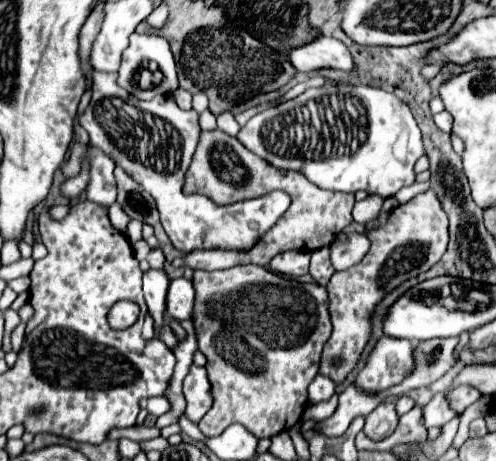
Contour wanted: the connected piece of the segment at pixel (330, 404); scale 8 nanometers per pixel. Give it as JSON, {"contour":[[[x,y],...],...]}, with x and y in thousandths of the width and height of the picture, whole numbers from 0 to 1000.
{"contour":[[[669,859],[665,868],[657,868],[649,876],[637,876],[637,881],[621,881],[617,894],[613,894],[613,915],[621,915],[621,911],[653,915],[677,894],[677,885],[681,885],[681,859]]]}

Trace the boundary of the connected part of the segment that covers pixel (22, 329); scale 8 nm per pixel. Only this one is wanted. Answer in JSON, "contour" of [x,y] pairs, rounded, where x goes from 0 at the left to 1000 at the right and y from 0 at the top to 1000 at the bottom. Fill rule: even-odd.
{"contour":[[[40,698],[40,703],[24,716],[24,759],[28,759],[28,764],[40,764],[44,742],[48,742],[48,725],[52,725],[52,703]]]}

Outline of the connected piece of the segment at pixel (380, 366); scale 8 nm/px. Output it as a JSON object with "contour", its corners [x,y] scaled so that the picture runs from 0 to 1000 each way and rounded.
{"contour":[[[774,729],[726,803],[718,837],[734,842],[734,850],[774,850],[815,824],[815,816],[831,807],[831,790],[839,790],[839,781],[831,781],[831,755],[839,755],[839,746],[827,738]]]}

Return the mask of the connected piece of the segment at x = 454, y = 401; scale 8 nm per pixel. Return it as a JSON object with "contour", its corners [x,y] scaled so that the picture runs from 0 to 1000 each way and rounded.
{"contour":[[[931,833],[927,842],[911,842],[899,850],[899,868],[907,876],[907,885],[923,898],[931,898],[948,876],[956,876],[964,863],[968,863],[968,846],[964,842],[952,842],[944,833]]]}

